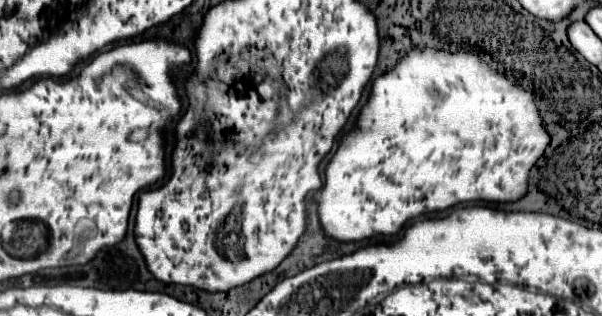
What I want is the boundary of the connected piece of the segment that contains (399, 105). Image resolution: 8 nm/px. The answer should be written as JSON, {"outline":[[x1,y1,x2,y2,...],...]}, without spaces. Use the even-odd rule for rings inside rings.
{"outline":[[416,47,406,51,406,55,392,67,390,71,382,73,372,81,370,97,366,105,360,109,360,115,354,121,354,127,350,133,342,135,340,145,336,153,332,155,330,163,326,165,326,181,320,191,314,193,314,201,318,205,318,221,326,237,336,239,340,243,356,243,370,239,374,235,396,235,400,229,414,217,426,215,426,213,436,213,436,211,446,211,458,203,468,203,468,201,488,201,488,203,514,203,522,199,528,191,528,177,536,161,544,155,546,147,550,145,550,133,546,131,542,123,542,115,536,107,534,93,528,91,526,87,520,87,512,81,506,79,504,73,492,69,488,63,484,63,476,53,470,51,444,51,444,49,432,49,432,47]]}

